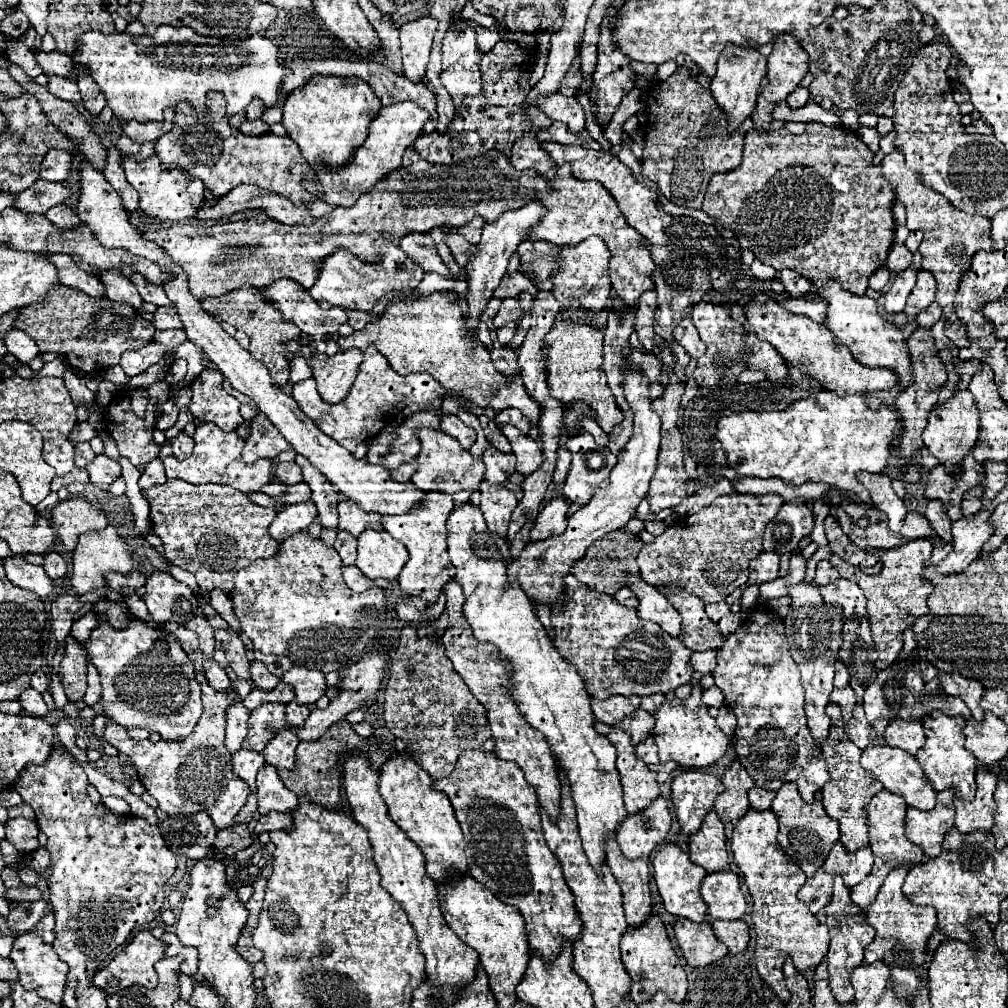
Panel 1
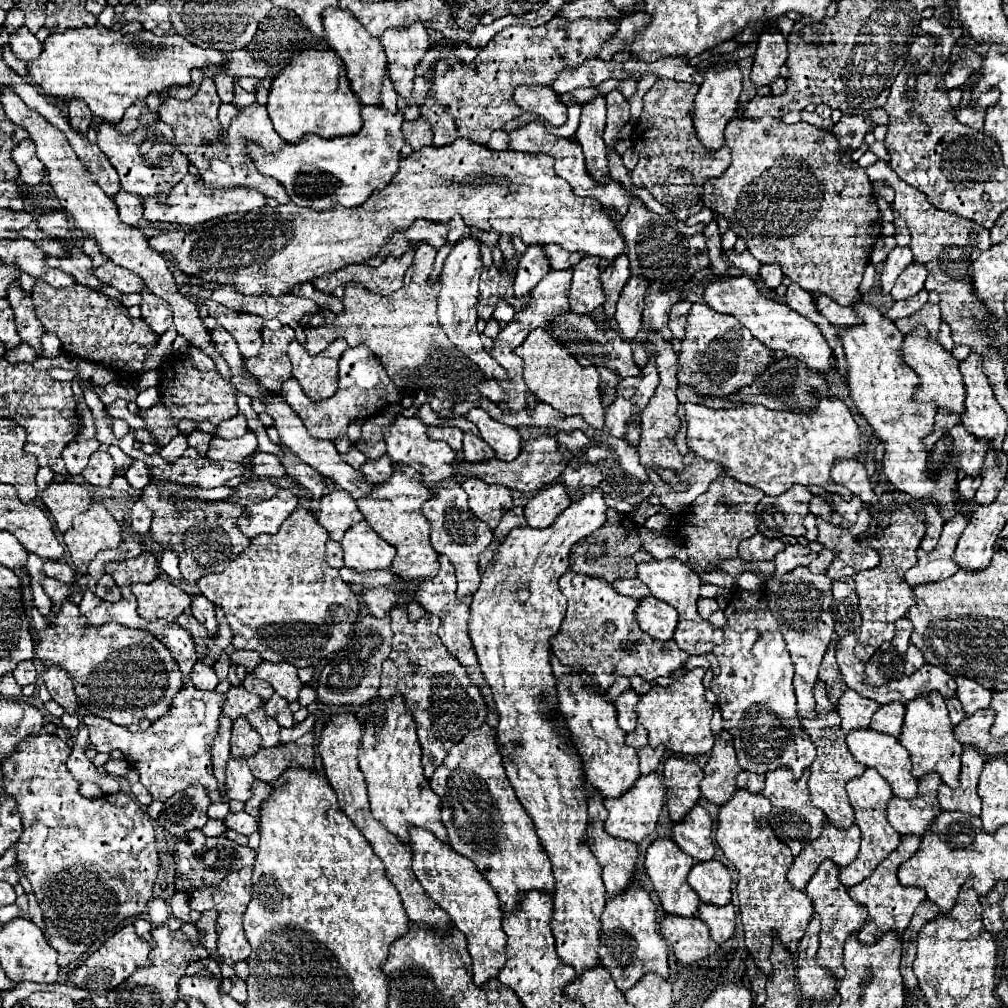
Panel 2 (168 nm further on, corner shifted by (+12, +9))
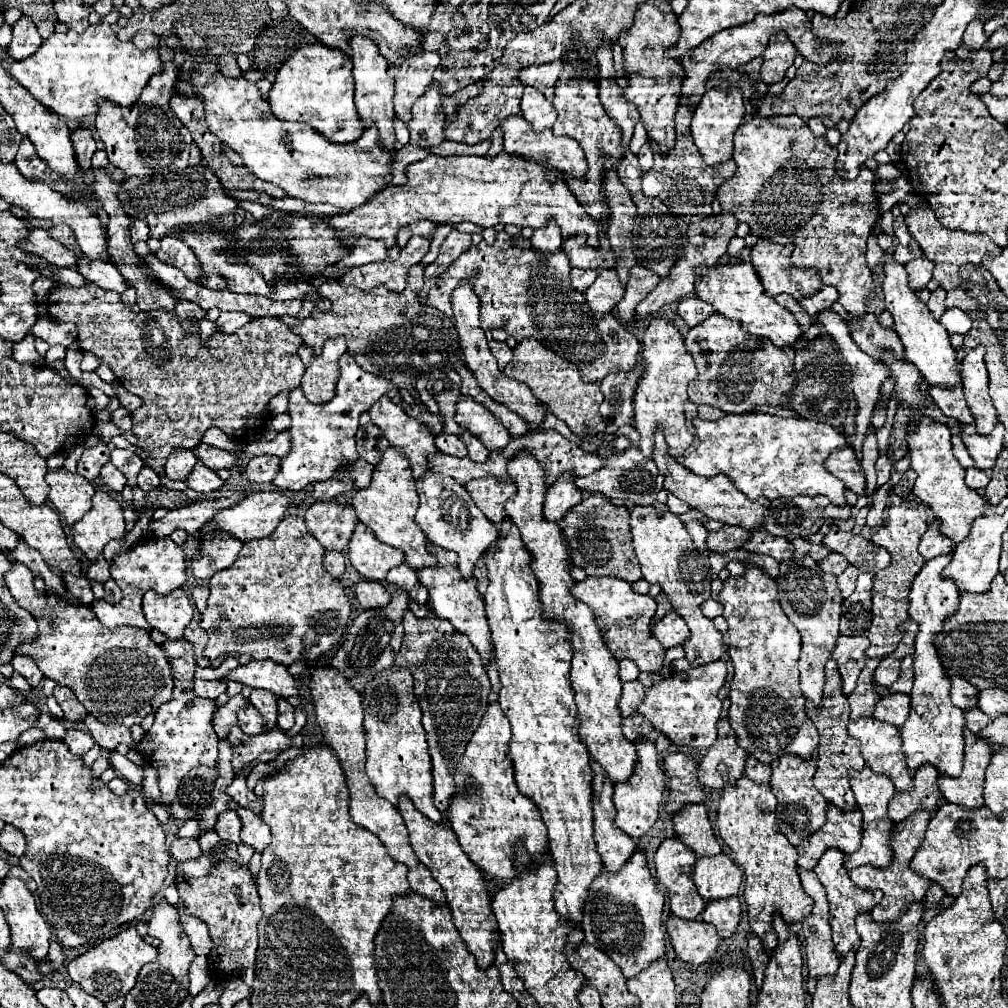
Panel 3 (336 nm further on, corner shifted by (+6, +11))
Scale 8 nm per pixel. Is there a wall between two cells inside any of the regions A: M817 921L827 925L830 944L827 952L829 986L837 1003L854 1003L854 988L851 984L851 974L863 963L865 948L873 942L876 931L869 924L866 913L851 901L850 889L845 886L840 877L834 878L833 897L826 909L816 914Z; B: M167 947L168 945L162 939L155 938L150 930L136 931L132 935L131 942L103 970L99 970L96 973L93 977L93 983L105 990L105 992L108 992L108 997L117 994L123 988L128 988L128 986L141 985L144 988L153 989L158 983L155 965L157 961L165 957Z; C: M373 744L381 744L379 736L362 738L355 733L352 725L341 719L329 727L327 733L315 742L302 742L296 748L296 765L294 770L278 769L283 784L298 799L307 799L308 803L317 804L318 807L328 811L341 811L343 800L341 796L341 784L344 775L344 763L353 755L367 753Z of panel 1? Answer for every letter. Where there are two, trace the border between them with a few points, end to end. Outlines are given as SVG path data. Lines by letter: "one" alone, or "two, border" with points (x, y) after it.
A: one
B: one
C: one

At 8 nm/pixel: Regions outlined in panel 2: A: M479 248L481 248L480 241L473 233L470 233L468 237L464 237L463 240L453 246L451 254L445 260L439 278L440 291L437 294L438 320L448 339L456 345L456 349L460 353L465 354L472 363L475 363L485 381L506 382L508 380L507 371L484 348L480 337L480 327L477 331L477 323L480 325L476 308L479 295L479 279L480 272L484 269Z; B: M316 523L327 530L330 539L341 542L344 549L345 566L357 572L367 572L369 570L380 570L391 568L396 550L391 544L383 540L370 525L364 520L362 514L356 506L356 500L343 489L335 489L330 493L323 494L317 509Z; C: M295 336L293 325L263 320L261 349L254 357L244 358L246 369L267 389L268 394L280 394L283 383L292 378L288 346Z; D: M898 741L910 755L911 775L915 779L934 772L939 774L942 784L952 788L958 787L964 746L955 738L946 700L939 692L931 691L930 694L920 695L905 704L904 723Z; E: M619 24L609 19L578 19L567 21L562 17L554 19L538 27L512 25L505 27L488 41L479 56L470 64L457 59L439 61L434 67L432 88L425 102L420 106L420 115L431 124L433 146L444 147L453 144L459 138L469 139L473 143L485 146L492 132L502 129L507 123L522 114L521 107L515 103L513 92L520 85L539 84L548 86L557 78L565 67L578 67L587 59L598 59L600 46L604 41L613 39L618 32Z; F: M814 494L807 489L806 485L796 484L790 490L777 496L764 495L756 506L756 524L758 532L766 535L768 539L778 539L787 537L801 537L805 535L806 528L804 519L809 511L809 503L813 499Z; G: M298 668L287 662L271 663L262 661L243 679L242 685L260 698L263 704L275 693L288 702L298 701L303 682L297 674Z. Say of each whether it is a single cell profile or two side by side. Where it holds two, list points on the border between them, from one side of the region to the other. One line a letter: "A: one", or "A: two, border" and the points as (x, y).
A: one
B: two, border (364, 520), (359, 520), (353, 524), (343, 534), (341, 541)
C: one
D: one
E: one
F: one
G: two, border (250, 672), (253, 677), (261, 678), (267, 682), (275, 692)

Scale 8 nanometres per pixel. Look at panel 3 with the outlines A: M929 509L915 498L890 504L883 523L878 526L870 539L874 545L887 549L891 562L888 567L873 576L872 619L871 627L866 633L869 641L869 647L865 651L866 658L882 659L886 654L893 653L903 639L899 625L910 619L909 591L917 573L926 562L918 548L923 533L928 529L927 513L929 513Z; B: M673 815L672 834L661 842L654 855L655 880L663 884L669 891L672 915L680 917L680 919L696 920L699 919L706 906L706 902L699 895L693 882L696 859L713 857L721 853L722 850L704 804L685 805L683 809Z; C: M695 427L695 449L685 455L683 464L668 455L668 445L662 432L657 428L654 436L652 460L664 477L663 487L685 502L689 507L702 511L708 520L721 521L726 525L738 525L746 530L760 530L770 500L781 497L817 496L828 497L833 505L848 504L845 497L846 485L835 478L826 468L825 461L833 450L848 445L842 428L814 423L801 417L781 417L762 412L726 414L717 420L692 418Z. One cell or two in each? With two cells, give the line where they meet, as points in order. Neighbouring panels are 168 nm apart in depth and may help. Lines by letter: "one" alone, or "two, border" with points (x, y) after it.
A: one
B: two, border (671, 834), (688, 846), (697, 858)
C: two, border (681, 464), (689, 471), (702, 475), (722, 473), (751, 500), (761, 496), (769, 500)

